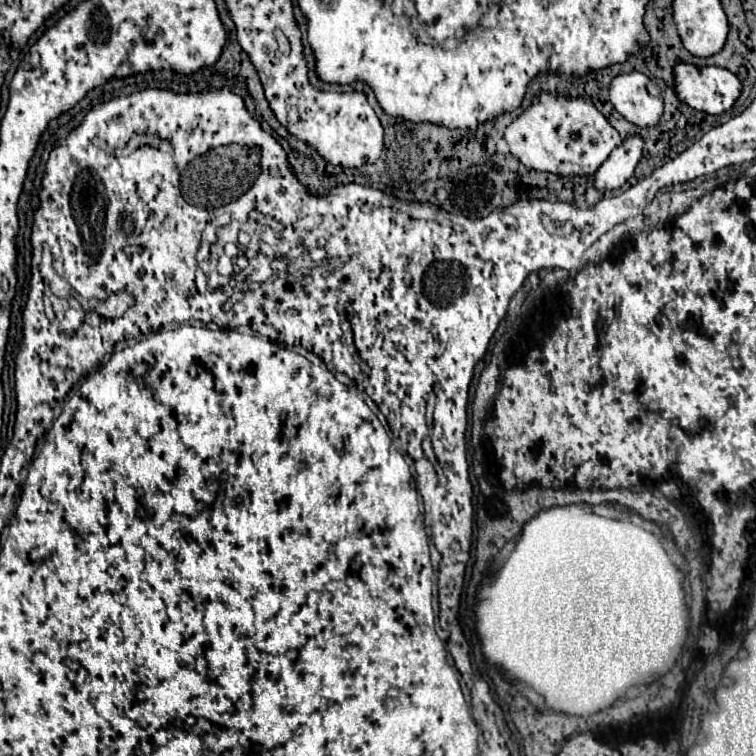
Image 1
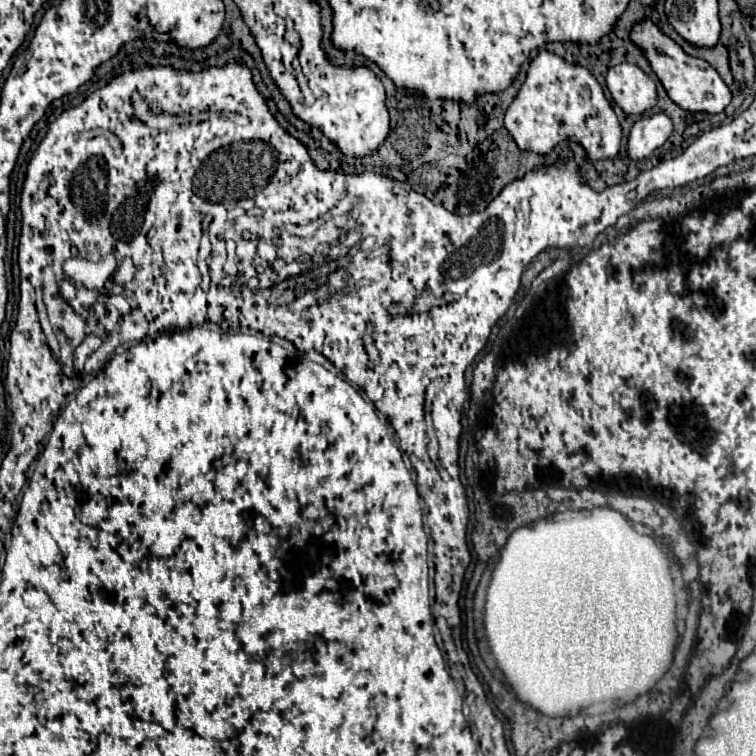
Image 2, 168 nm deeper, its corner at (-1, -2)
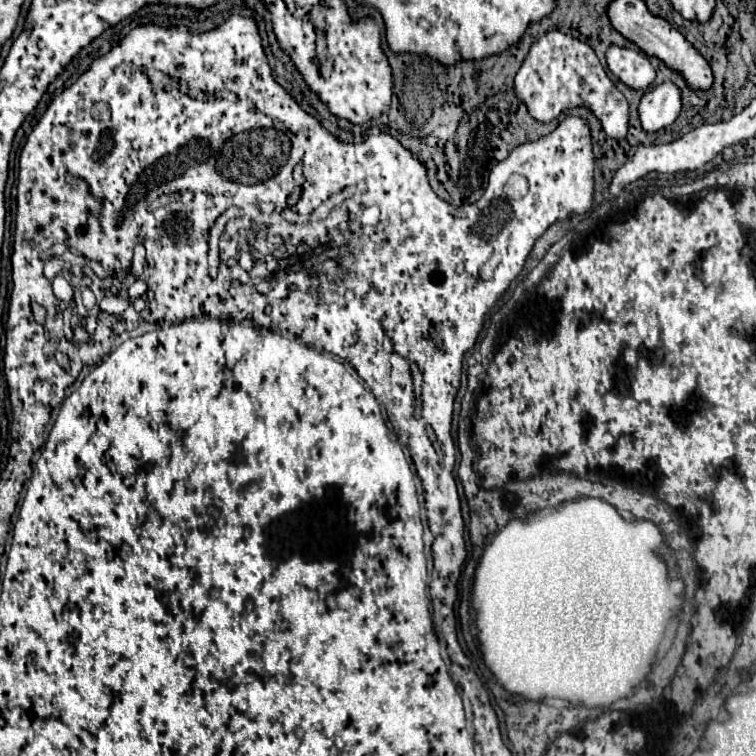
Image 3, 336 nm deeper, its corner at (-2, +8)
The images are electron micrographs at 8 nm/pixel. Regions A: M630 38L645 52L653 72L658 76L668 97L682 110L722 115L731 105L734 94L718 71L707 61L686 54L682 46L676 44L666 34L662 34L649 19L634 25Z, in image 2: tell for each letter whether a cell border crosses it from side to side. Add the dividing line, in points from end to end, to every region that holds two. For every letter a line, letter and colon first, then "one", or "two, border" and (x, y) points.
A: one

